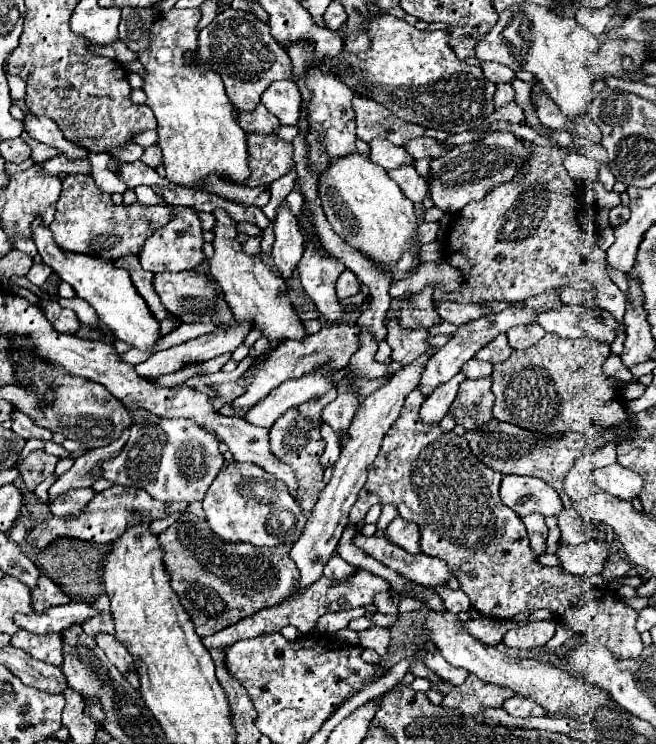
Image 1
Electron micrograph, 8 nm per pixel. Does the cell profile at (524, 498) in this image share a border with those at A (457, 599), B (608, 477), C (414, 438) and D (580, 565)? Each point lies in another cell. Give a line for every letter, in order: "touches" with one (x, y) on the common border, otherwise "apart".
A: apart
B: apart
C: touches (503, 502)
D: apart

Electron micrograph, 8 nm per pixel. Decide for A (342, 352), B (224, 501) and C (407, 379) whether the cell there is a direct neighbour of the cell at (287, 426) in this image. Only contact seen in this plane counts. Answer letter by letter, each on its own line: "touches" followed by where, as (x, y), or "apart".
A: apart
B: touches (299, 504)
C: touches (318, 497)

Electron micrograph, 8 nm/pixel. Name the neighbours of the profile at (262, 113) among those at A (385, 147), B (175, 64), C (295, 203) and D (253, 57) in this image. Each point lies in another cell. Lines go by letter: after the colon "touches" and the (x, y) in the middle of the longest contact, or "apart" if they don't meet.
A: apart
B: touches (239, 123)
C: apart
D: touches (249, 111)

